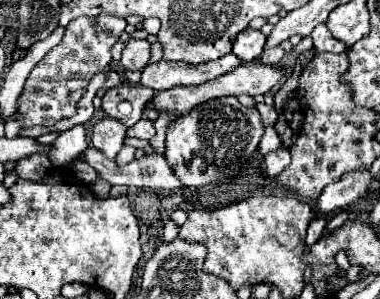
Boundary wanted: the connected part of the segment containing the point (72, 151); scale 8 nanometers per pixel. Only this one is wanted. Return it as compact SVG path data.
M86 124L74 126L68 132L62 132L54 142L52 142L52 152L48 154L52 166L66 166L70 160L82 154L86 150Z

